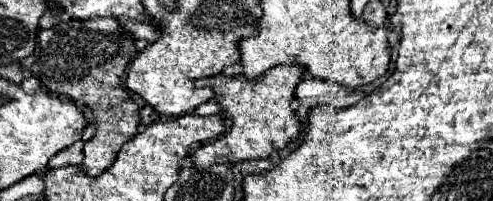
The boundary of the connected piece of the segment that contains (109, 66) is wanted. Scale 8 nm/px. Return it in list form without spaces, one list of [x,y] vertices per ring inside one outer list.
[[[93,18],[93,20],[83,20],[83,22],[67,20],[67,22],[59,22],[51,30],[41,30],[37,36],[37,48],[27,58],[31,76],[35,76],[41,82],[45,92],[53,96],[67,96],[75,104],[87,108],[89,122],[95,126],[95,134],[91,140],[85,142],[83,162],[77,166],[91,178],[105,172],[115,162],[117,152],[121,150],[121,144],[129,142],[139,130],[137,104],[131,100],[129,92],[121,86],[121,76],[133,56],[135,56],[135,40],[131,38],[131,34],[127,34],[113,18]]]

